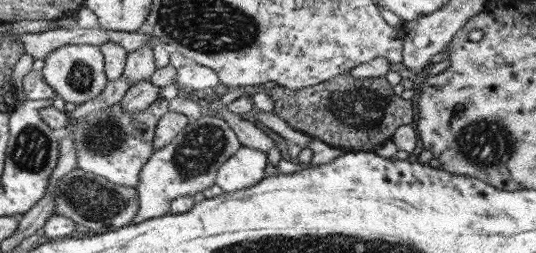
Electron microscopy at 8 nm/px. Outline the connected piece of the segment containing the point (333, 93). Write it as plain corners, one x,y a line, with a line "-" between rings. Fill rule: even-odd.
343,73
313,87
294,91
277,85
266,93
274,101
273,112
292,128
340,149
374,152
398,127
414,122
414,104
395,95
385,76
358,80

